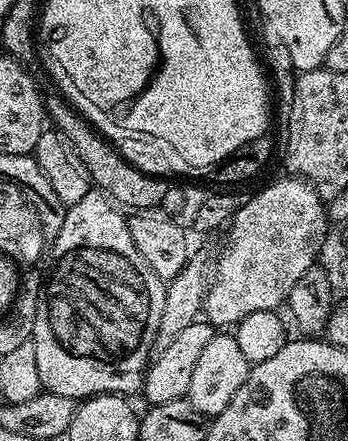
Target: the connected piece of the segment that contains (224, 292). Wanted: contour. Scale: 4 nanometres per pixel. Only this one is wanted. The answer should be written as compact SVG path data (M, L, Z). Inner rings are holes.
M282 177L269 183L264 190L257 191L248 202L244 201L229 223L227 247L215 270L213 266L213 283L204 298L206 321L217 328L234 326L252 312L278 309L284 305L293 284L305 276L310 266L316 265L318 258L315 257L323 250L329 227L324 199L302 178Z

